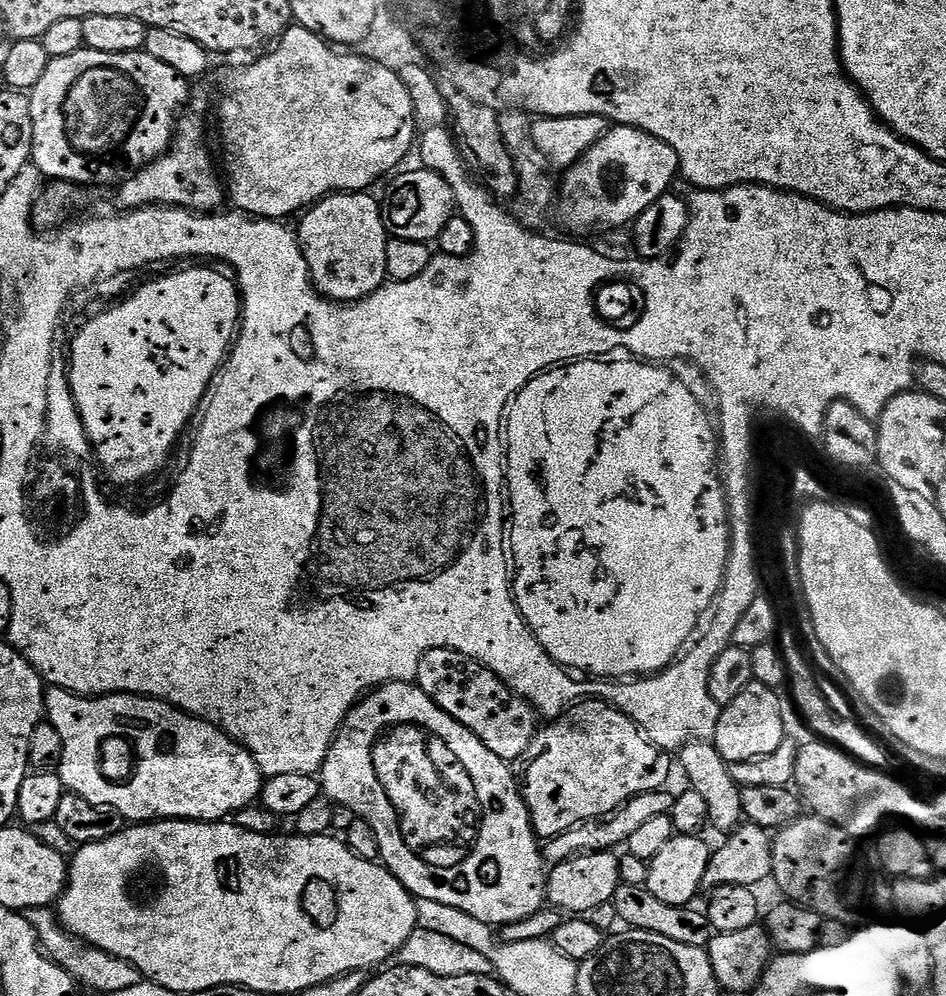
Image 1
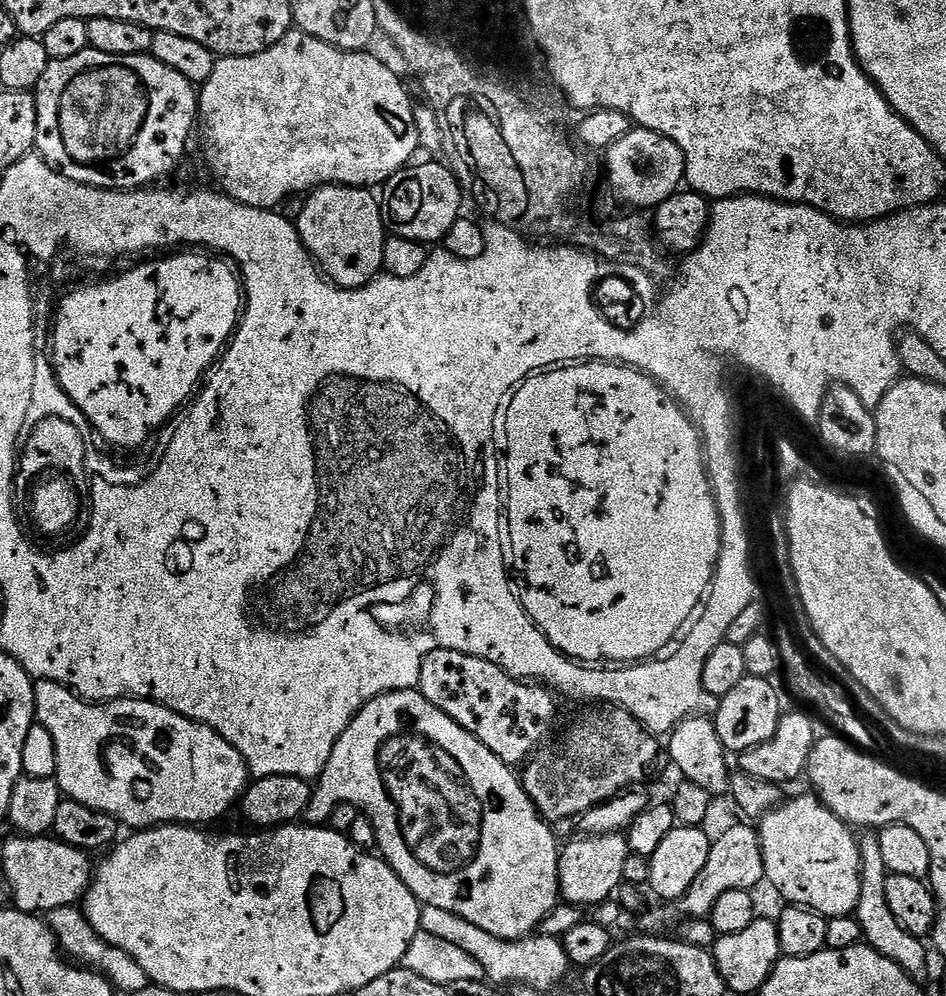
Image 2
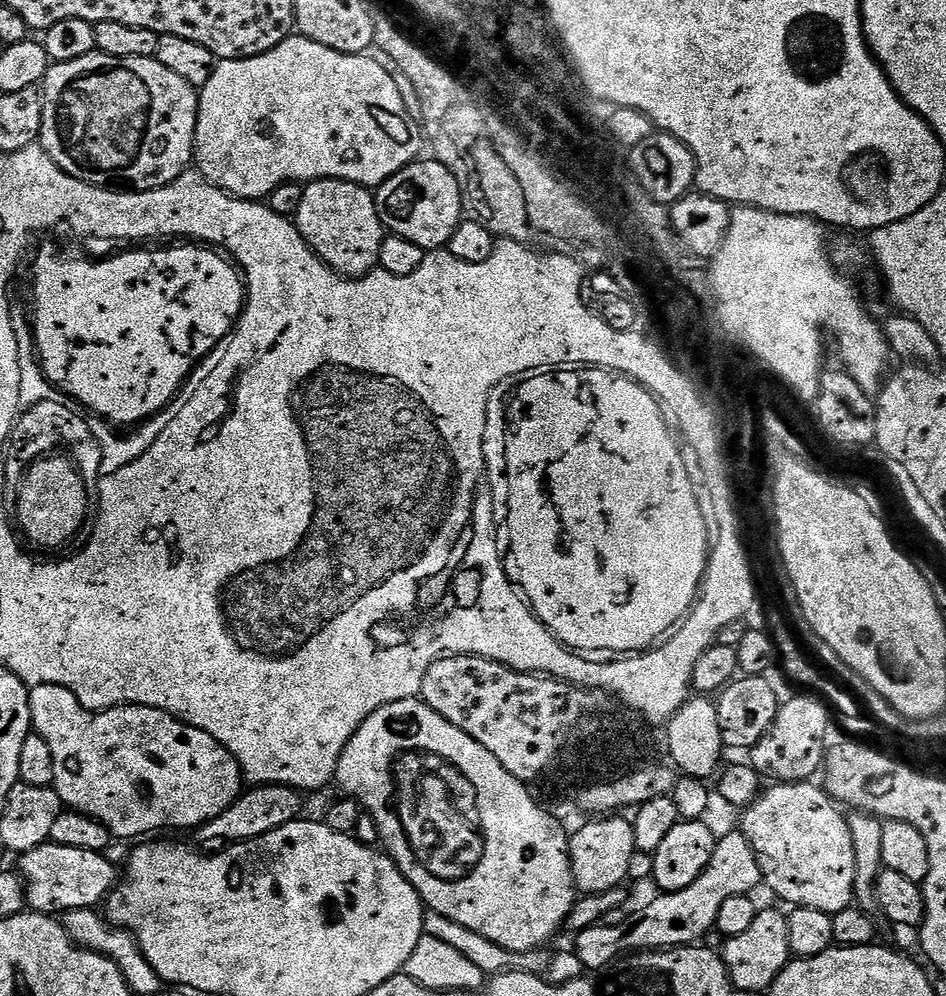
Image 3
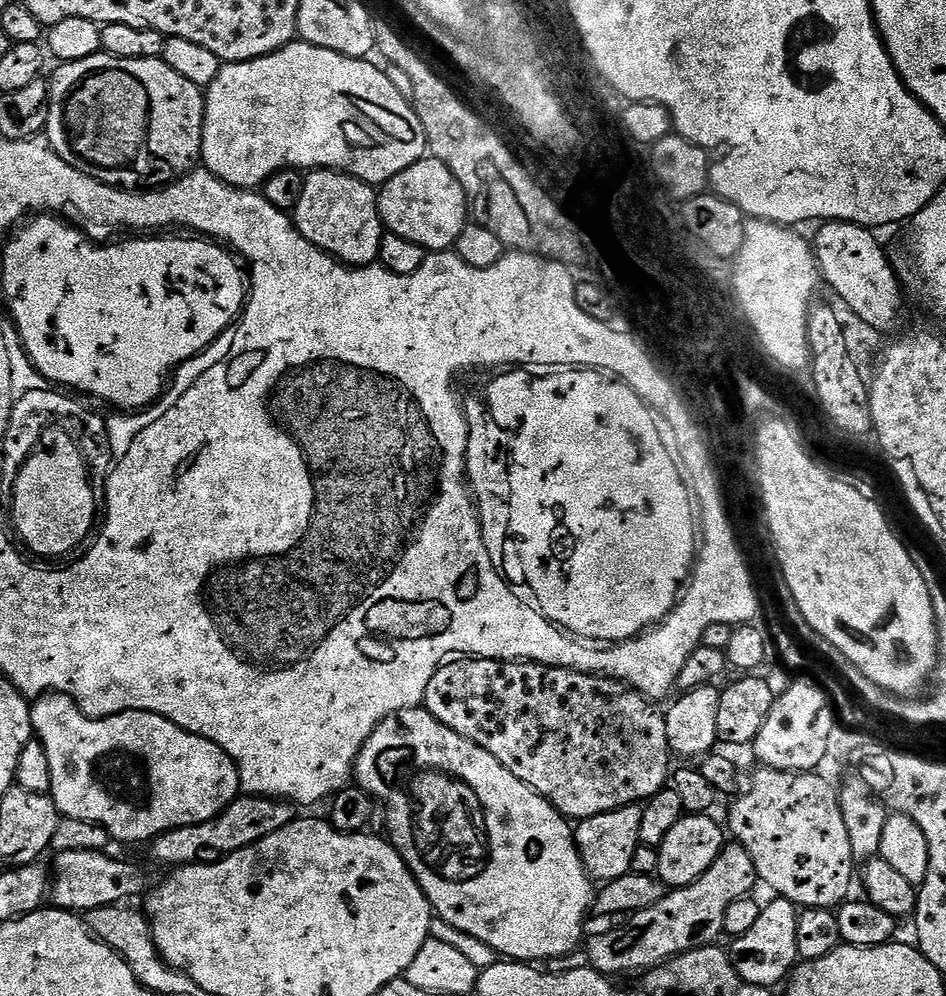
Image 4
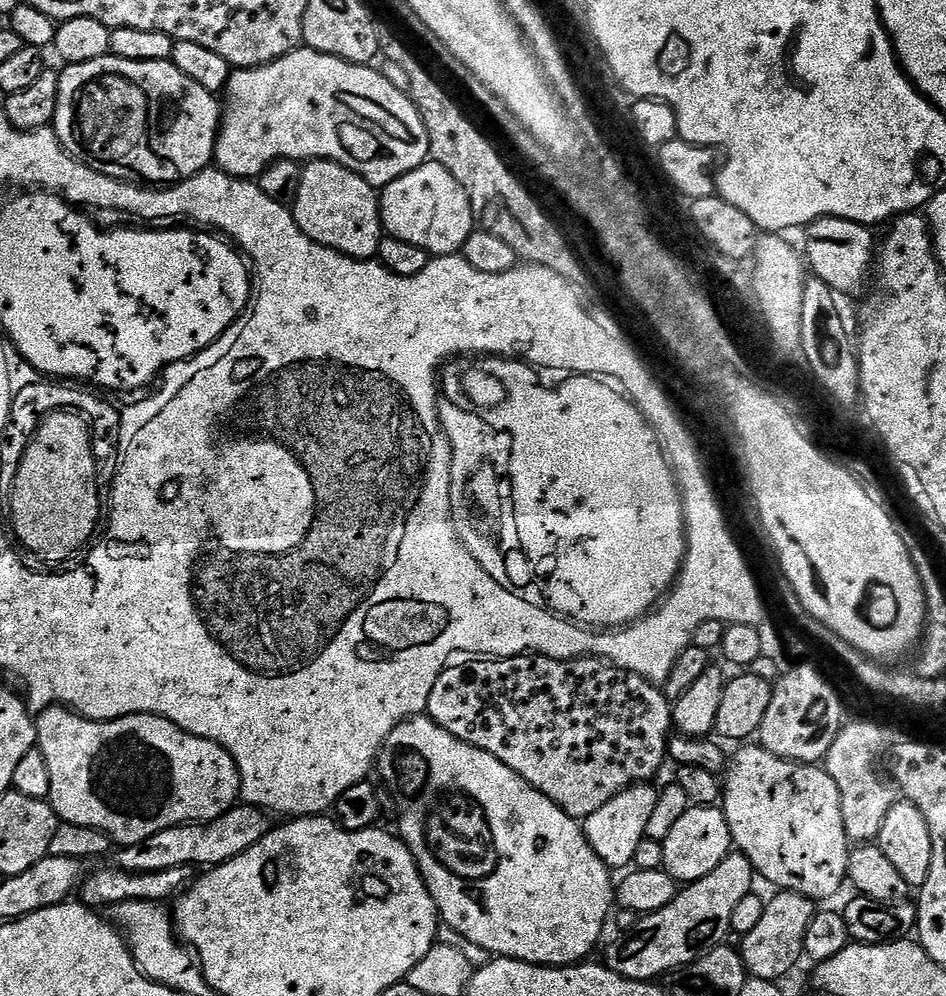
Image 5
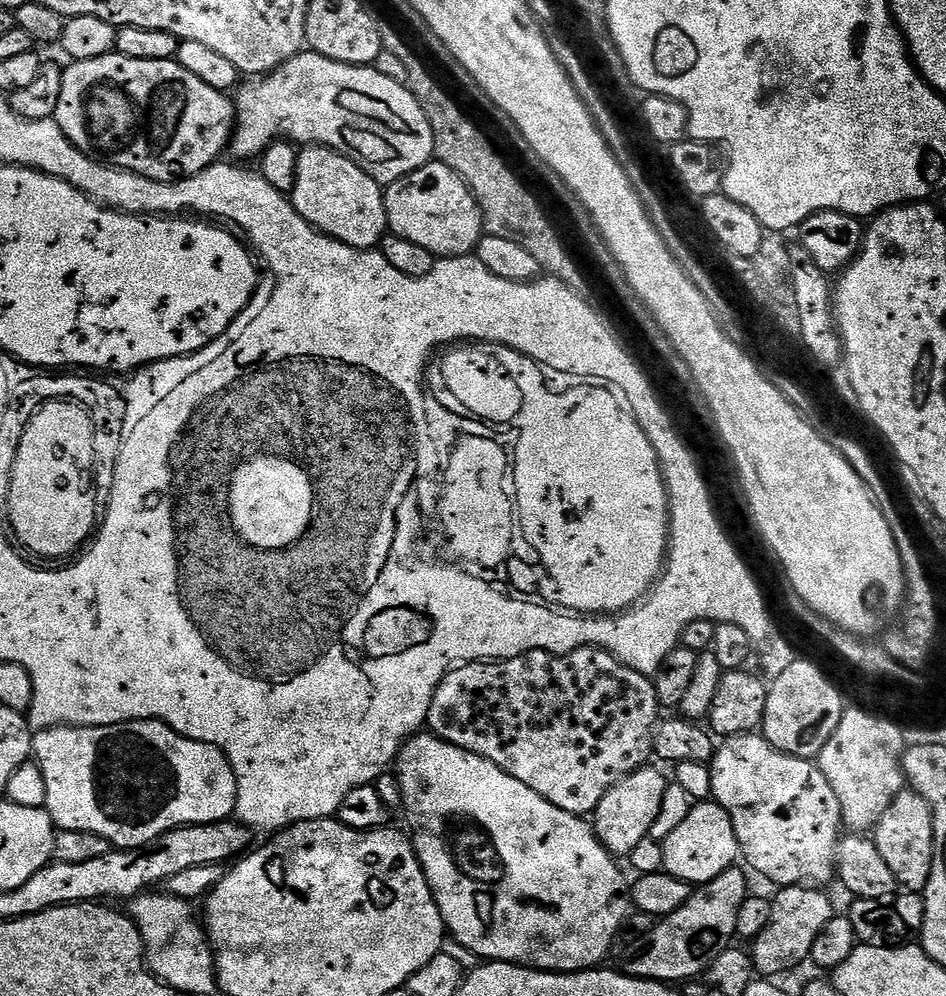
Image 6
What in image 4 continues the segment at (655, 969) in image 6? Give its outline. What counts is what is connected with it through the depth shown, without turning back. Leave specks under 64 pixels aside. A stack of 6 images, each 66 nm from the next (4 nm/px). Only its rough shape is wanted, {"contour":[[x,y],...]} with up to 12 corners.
{"contour":[[725,843],[692,884],[589,939],[602,975],[657,968],[725,935],[758,877]]}

